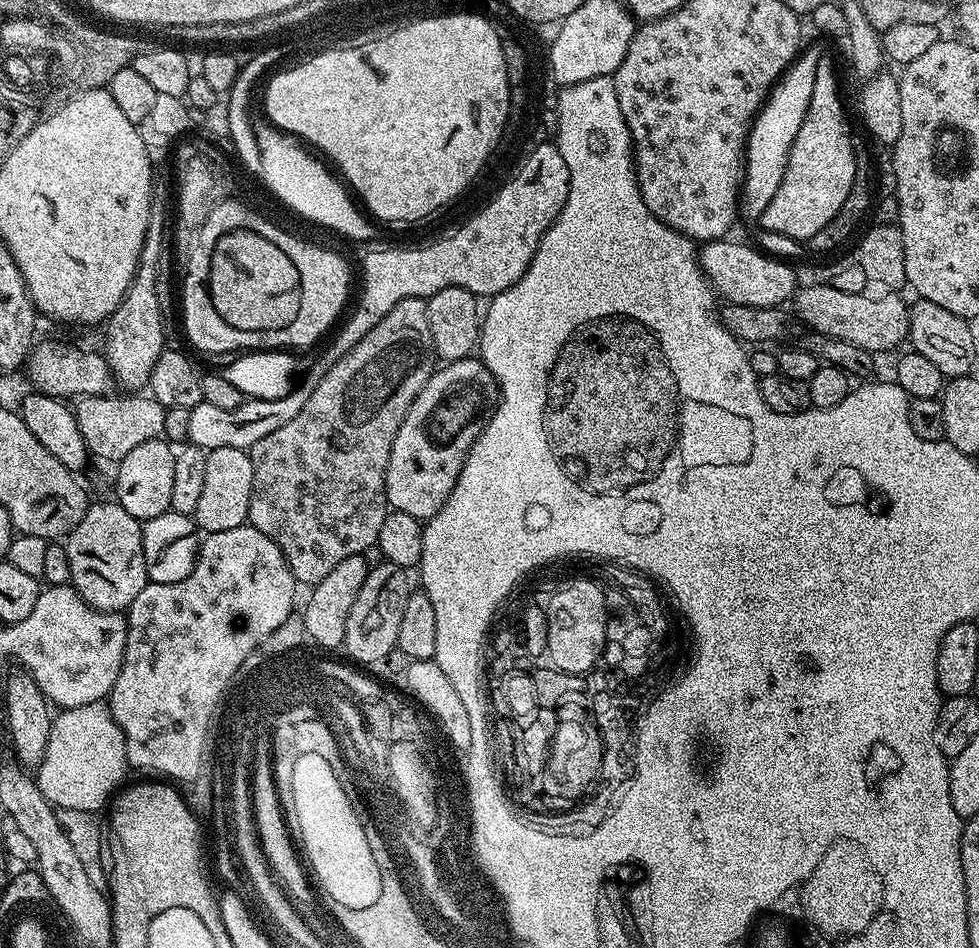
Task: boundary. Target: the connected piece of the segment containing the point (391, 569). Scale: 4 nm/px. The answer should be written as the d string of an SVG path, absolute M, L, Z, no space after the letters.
M387 562L368 569L366 582L362 582L358 598L354 598L350 618L346 618L346 634L342 648L343 651L348 651L349 661L360 666L376 664L379 660L386 659L391 652L397 651L398 629L402 626L402 613L406 610L410 591L408 576L405 569Z

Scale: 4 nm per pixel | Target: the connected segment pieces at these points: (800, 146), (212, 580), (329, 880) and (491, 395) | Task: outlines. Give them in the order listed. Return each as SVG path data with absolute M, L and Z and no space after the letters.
M821 58L814 91L810 93L810 106L806 106L806 118L802 118L798 138L794 138L794 146L790 146L782 186L778 186L778 194L770 198L770 206L766 206L758 221L759 227L788 240L808 241L842 210L842 202L846 202L846 194L850 194L850 186L854 186L857 167L856 148L852 145L848 116L840 101L836 72L828 58Z
M251 526L207 533L200 541L200 552L196 555L194 570L190 570L190 574L186 574L186 578L182 578L182 582L166 582L165 584L150 582L144 587L142 594L138 594L138 598L134 598L134 602L126 610L128 629L126 630L126 648L122 658L122 670L118 670L118 682L114 682L112 693L106 698L114 722L118 722L118 726L124 732L126 754L129 765L133 769L141 768L144 772L157 772L160 775L157 777L167 778L172 782L177 782L176 780L191 782L195 779L200 769L206 764L206 760L204 760L206 747L203 746L201 740L203 740L209 713L212 711L212 704L215 704L220 688L223 688L225 681L229 681L233 677L234 672L238 670L238 666L242 665L246 656L258 647L268 634L273 634L274 630L277 630L278 626L285 622L287 616L294 612L292 603L296 600L296 591L298 591L297 582L292 576L290 566L280 547L270 538L266 538L266 534L262 534Z
M315 750L301 751L291 761L290 768L294 772L294 810L298 813L302 842L318 882L322 882L323 888L334 897L334 902L342 902L350 906L350 910L374 905L382 890L382 880L377 879L368 845L356 817L349 811L349 789L336 780L329 763Z
M479 358L445 363L433 371L426 386L418 390L418 398L414 398L410 410L406 410L406 418L402 418L402 426L398 426L398 434L390 450L390 462L386 466L386 494L389 505L395 511L410 514L415 520L426 522L434 514L438 514L438 510L442 510L446 498L450 498L458 482L458 474L462 474L468 451L474 446L482 429L488 425L499 398L499 385L484 361Z

